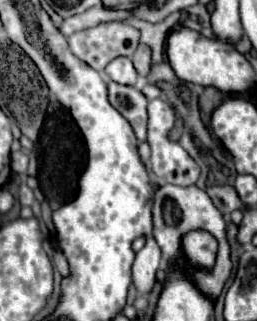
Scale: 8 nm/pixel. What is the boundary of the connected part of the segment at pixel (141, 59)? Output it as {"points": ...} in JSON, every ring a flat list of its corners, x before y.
{"points":[[139,46,135,54,131,56,131,60,139,76,147,76,151,72,151,48,149,46]]}

